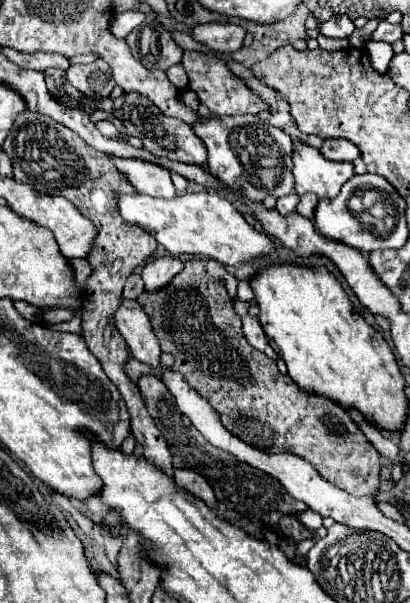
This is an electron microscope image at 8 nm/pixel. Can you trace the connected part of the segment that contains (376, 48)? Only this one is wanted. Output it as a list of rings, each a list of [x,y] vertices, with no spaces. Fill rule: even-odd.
[[[372,40],[372,42],[366,42],[364,50],[368,52],[370,64],[374,66],[374,70],[380,72],[380,74],[386,74],[388,64],[390,64],[390,60],[394,56],[392,46],[388,42],[376,42],[376,40]]]

